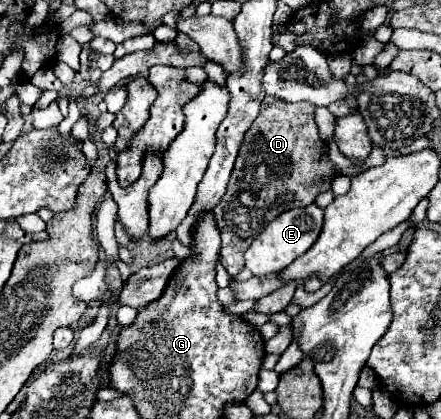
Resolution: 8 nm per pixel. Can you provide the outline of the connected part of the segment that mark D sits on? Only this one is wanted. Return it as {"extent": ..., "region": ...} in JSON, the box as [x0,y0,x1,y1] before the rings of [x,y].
{"extent":[213,95,337,277],"region":[[[267,95],[263,99],[263,107],[257,115],[257,119],[251,123],[251,127],[245,133],[243,145],[239,149],[239,155],[235,159],[235,167],[227,185],[227,191],[223,199],[213,209],[215,221],[221,233],[221,265],[227,269],[231,277],[237,277],[239,271],[245,267],[243,253],[251,245],[251,241],[267,227],[271,219],[275,219],[279,213],[311,205],[317,197],[317,193],[331,189],[331,181],[337,175],[335,165],[329,159],[327,143],[321,141],[317,133],[317,123],[313,119],[315,105],[313,103],[287,103],[277,97]]]}

